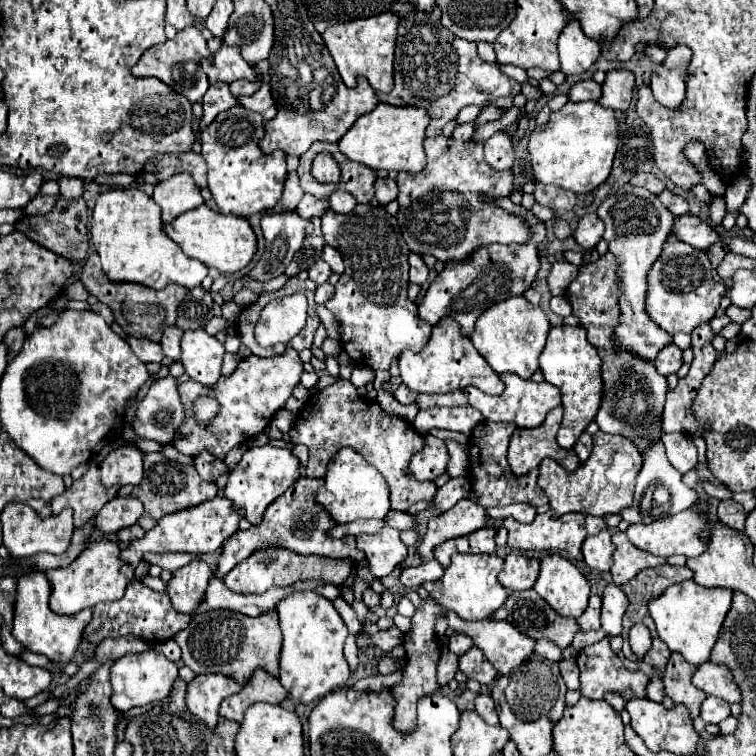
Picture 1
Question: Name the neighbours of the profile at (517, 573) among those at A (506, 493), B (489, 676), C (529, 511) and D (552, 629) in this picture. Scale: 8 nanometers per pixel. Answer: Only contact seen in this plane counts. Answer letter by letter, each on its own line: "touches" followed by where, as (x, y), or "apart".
A: apart
B: apart
C: apart
D: touches (520, 590)

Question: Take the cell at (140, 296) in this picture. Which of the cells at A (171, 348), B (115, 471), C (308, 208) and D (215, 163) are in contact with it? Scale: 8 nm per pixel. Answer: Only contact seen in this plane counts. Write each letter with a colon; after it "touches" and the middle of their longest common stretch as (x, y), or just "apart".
A: touches (163, 331)
B: apart
C: apart
D: apart

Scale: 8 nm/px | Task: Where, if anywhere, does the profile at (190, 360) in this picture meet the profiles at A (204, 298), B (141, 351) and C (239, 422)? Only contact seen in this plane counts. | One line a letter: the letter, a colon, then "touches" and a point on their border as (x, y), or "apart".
A: touches (194, 329)
B: apart
C: touches (206, 385)

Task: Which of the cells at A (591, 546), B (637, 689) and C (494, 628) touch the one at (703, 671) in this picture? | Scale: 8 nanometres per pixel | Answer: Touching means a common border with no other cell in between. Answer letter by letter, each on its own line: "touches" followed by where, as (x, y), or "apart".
A: apart
B: apart
C: apart

